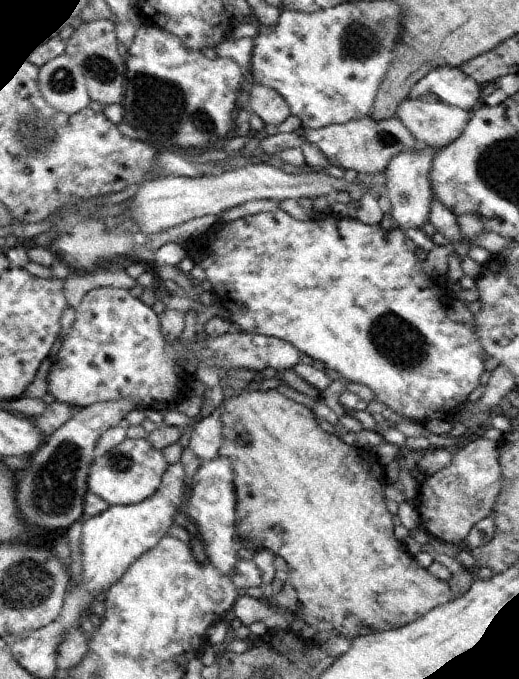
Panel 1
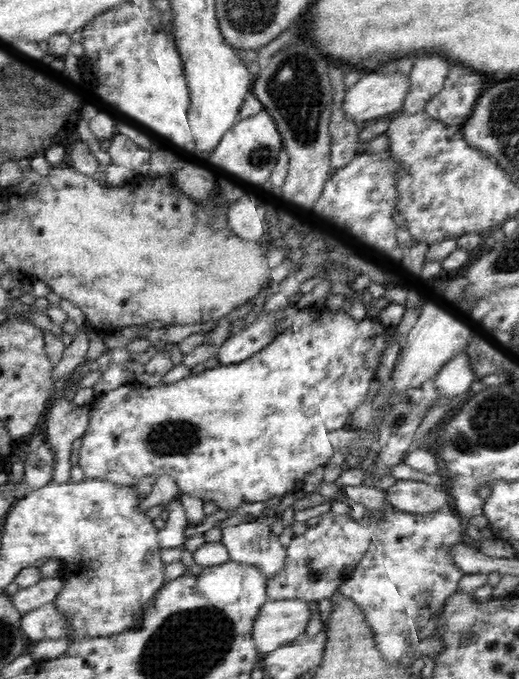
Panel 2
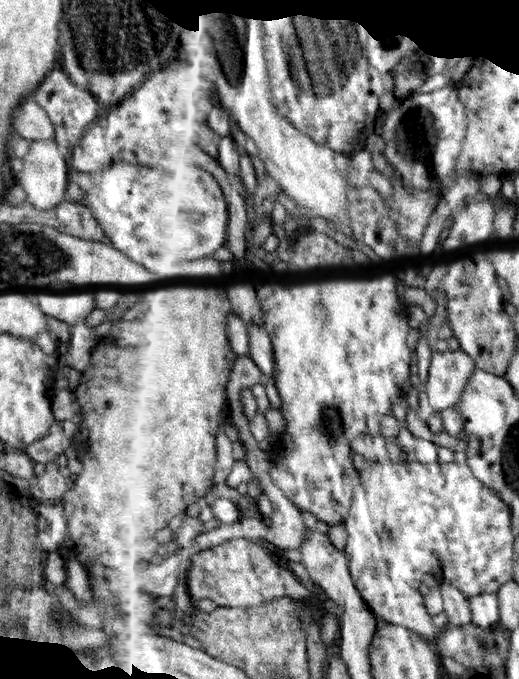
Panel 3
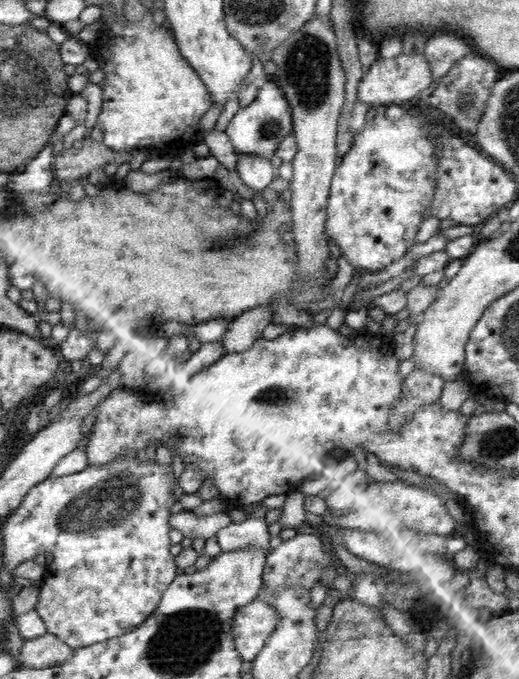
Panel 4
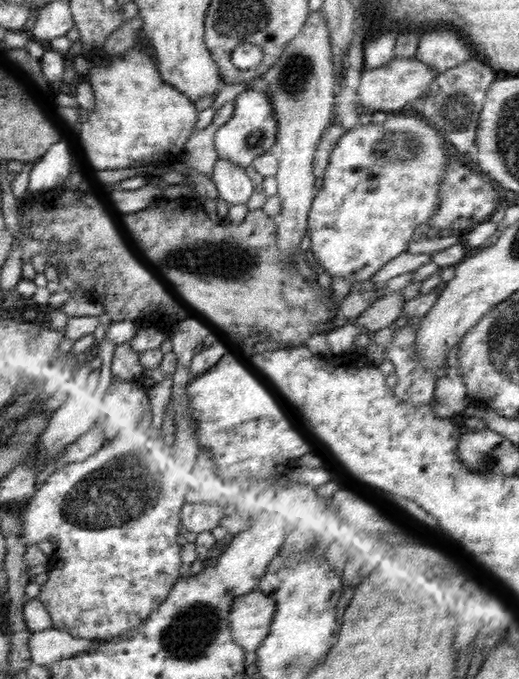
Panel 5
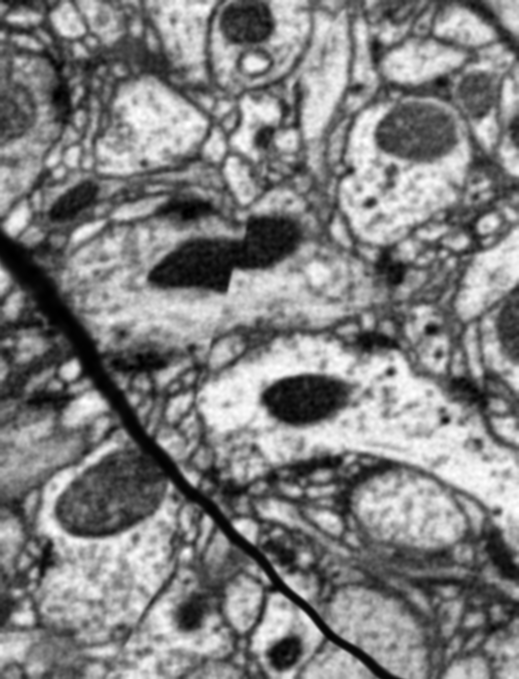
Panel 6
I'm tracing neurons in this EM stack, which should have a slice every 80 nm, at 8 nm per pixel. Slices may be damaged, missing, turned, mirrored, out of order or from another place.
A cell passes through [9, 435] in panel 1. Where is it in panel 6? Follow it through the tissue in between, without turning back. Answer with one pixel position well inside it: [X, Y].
[419, 60]

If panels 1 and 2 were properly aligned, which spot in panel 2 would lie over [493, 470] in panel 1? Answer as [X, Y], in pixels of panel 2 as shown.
[8, 408]

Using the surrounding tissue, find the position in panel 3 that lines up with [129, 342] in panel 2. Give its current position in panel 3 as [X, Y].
[229, 454]

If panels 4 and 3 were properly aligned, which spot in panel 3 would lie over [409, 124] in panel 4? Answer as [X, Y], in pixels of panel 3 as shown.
[87, 164]

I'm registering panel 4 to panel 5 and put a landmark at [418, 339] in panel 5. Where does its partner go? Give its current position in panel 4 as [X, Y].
[430, 325]

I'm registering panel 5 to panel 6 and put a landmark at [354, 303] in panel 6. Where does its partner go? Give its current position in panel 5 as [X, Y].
[329, 325]

